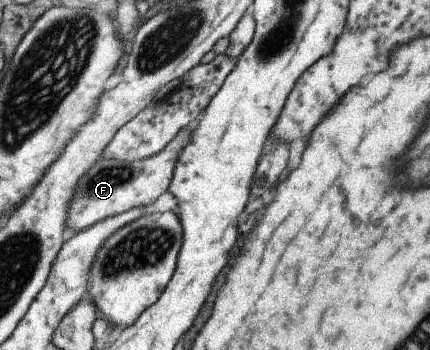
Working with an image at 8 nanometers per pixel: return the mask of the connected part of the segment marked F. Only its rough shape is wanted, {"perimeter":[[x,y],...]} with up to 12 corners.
{"perimeter":[[195,126],[158,155],[100,158],[78,182],[70,233],[169,191]]}

